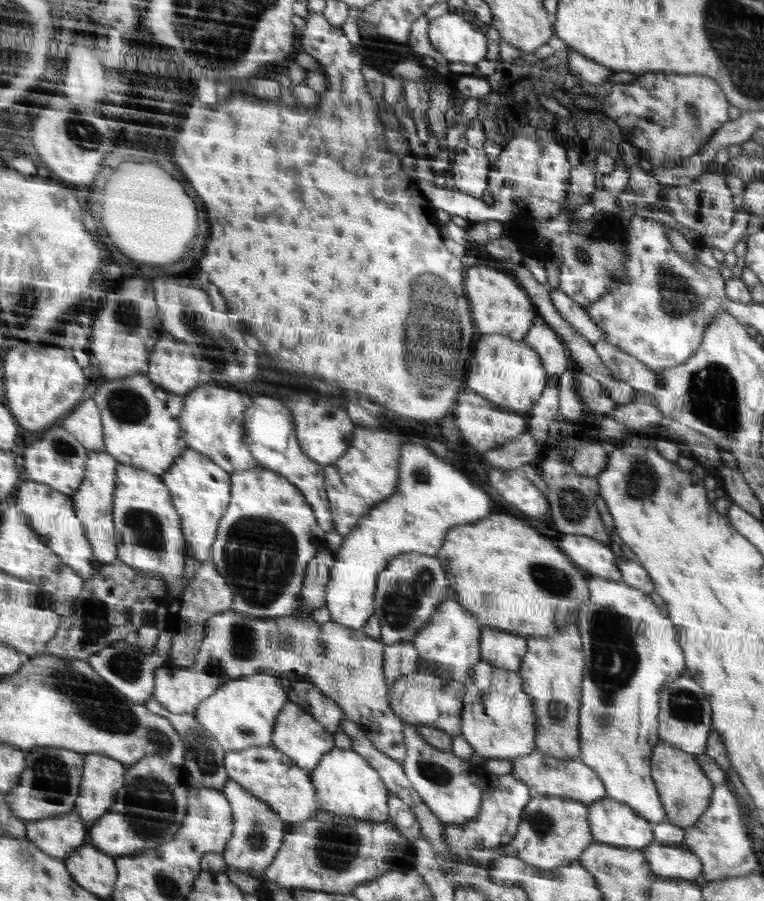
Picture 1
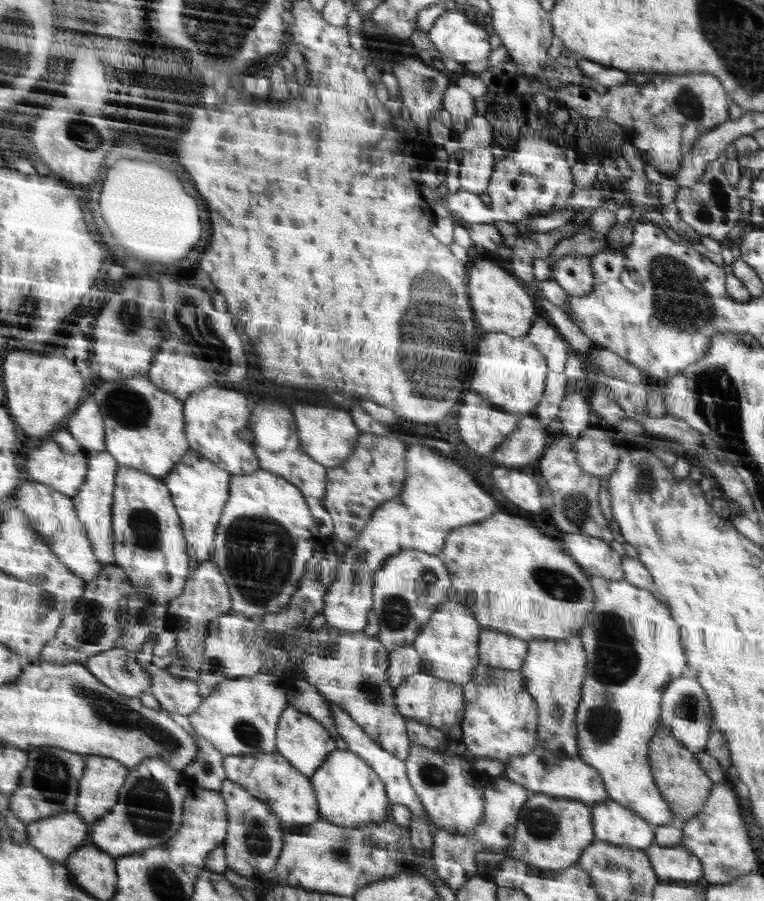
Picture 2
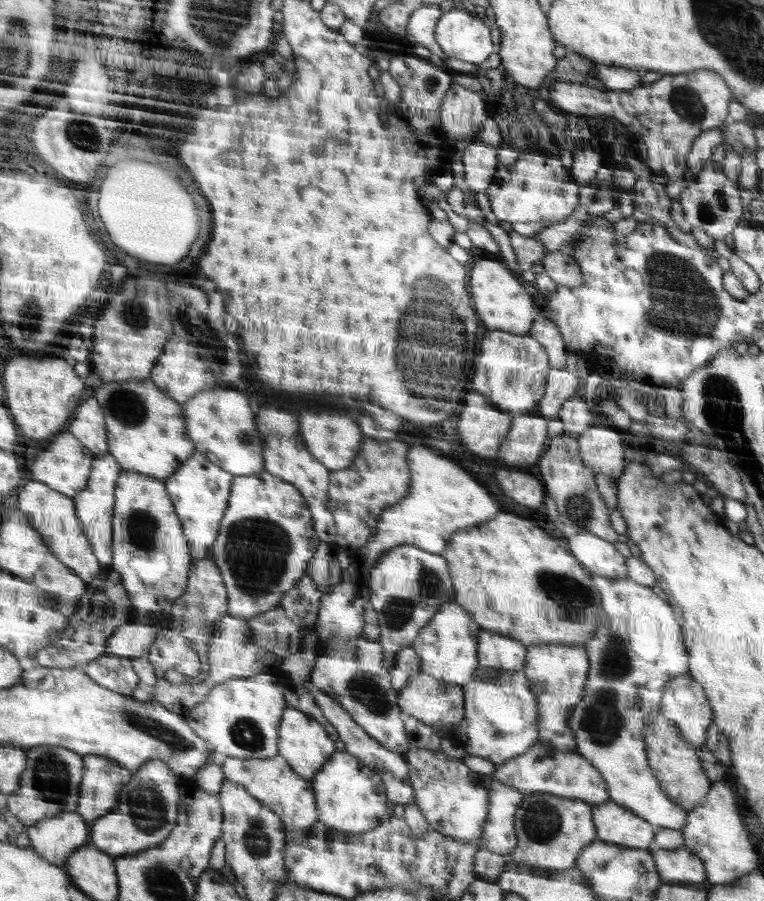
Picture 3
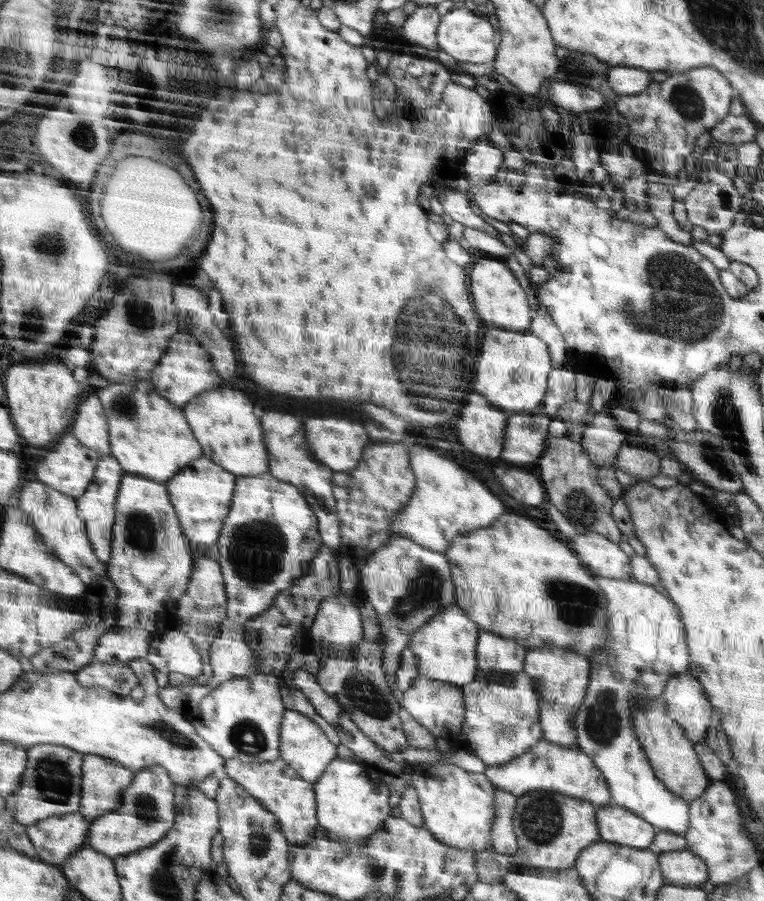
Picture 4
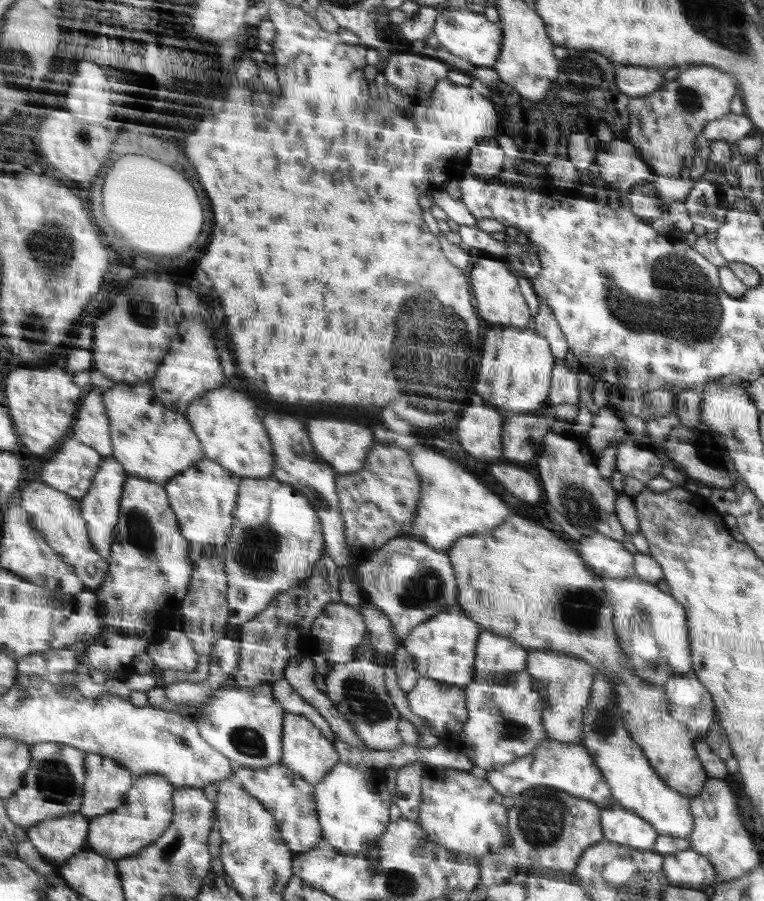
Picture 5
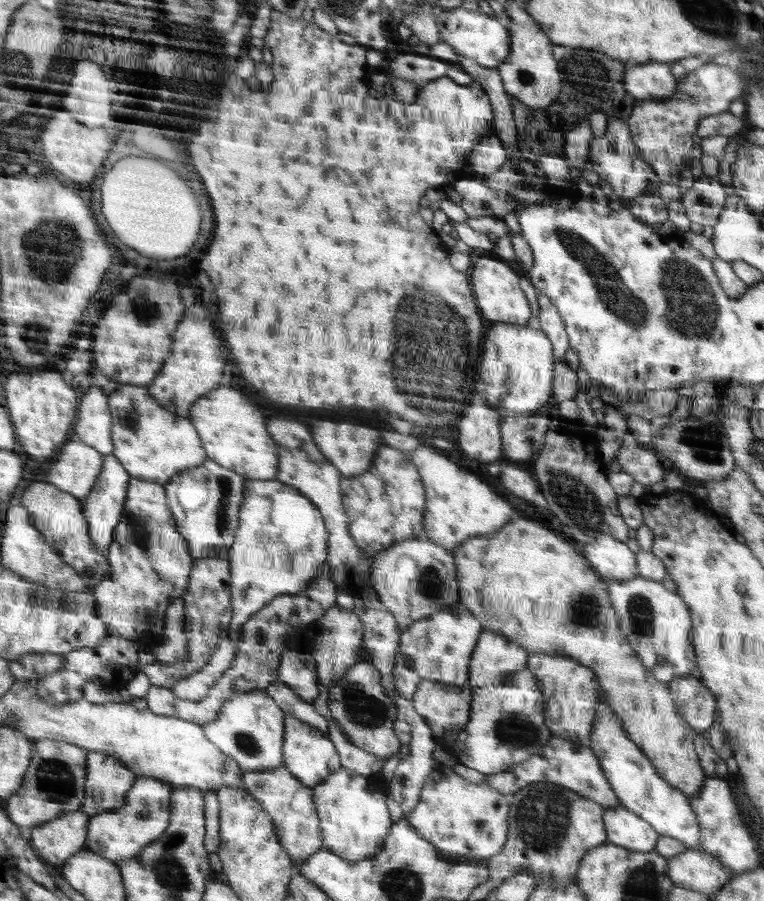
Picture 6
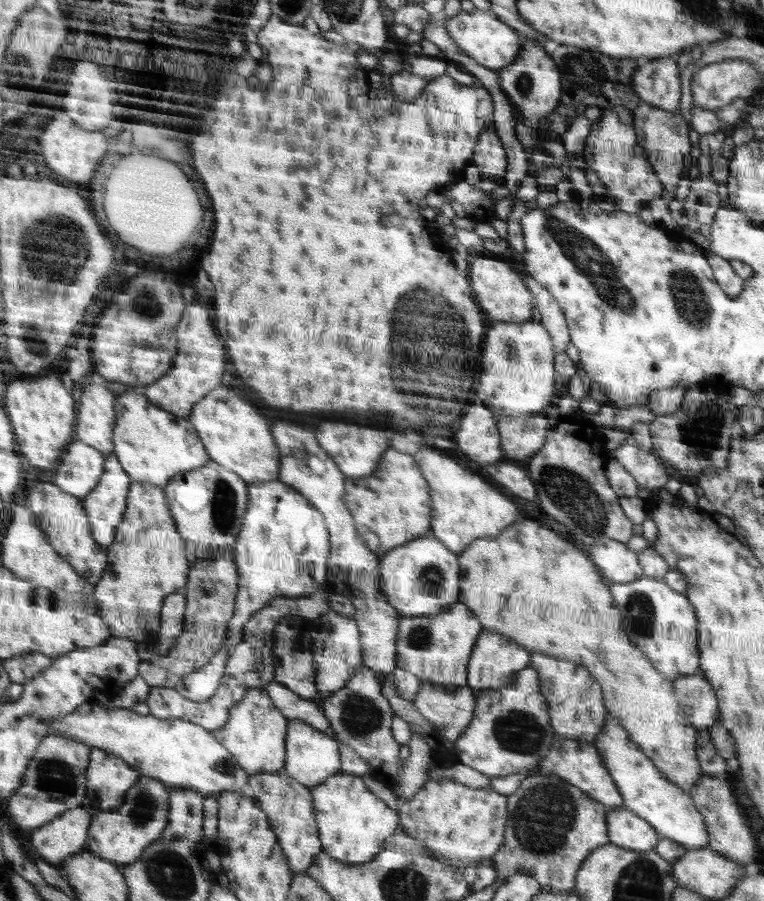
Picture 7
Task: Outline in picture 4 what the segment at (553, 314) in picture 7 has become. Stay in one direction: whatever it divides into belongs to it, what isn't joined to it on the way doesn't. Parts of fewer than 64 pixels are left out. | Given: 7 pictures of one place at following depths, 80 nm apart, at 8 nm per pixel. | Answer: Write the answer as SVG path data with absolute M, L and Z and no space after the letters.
M540 306L536 311L536 316L532 319L532 326L529 328L529 331L546 342L552 355L553 364L557 367L564 366L562 364L564 358L566 358L564 336L555 320L549 315L546 307Z

